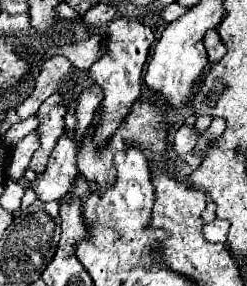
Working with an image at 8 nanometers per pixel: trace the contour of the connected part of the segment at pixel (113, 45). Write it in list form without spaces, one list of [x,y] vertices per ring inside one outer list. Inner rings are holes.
[[[117,18],[107,26],[107,54],[91,66],[91,76],[93,80],[103,88],[105,98],[101,104],[101,114],[99,122],[95,124],[93,132],[93,144],[97,150],[107,148],[109,138],[115,134],[115,130],[123,124],[123,120],[129,116],[135,100],[141,96],[141,74],[143,66],[149,56],[149,48],[153,42],[153,32],[145,24],[141,24],[135,18]]]

